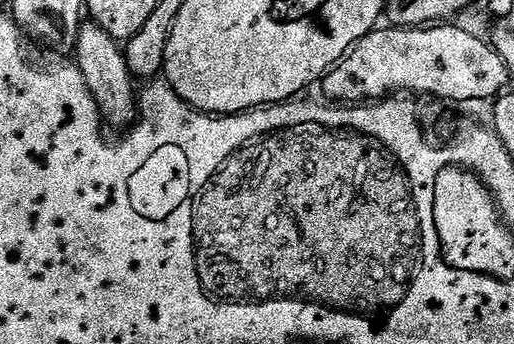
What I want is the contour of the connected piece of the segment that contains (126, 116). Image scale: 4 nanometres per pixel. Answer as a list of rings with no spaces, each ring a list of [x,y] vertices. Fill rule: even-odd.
[[[84,20],[81,24],[79,33],[75,36],[75,56],[77,68],[83,73],[84,84],[87,85],[88,91],[95,98],[97,108],[100,111],[102,122],[109,128],[125,131],[132,127],[139,114],[139,105],[137,102],[136,90],[133,91],[133,76],[129,72],[126,64],[124,50],[118,40],[111,37],[105,29],[93,20]]]

